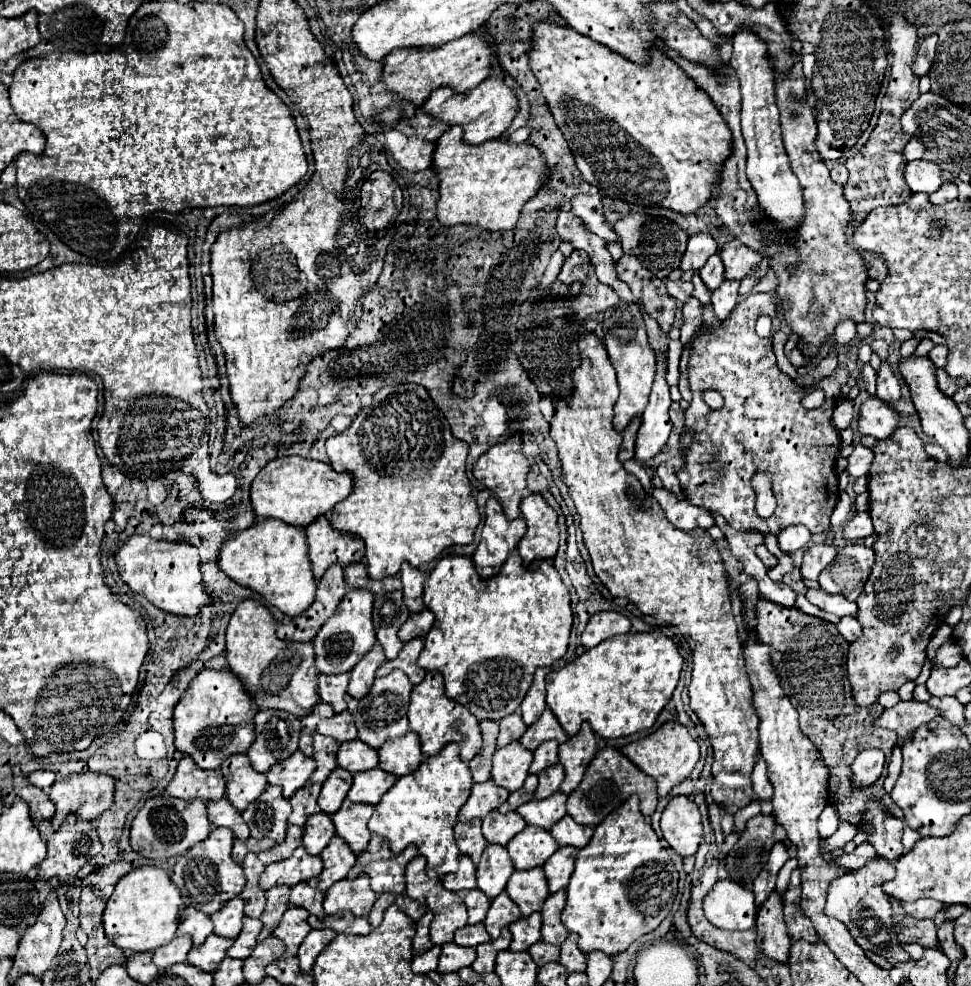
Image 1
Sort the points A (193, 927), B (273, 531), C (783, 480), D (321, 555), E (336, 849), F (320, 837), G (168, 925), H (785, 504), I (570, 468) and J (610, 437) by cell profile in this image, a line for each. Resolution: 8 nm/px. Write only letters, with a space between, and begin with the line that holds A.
A
B
C H
D
E
F
G
I J

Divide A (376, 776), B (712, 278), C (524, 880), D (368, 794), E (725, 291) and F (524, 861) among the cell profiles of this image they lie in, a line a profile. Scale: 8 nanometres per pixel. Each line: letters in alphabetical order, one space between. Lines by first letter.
A D
B
C
E
F

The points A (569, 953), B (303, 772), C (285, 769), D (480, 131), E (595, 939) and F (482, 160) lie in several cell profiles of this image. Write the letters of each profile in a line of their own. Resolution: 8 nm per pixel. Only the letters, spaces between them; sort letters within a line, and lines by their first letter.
A
B C
D
E
F

